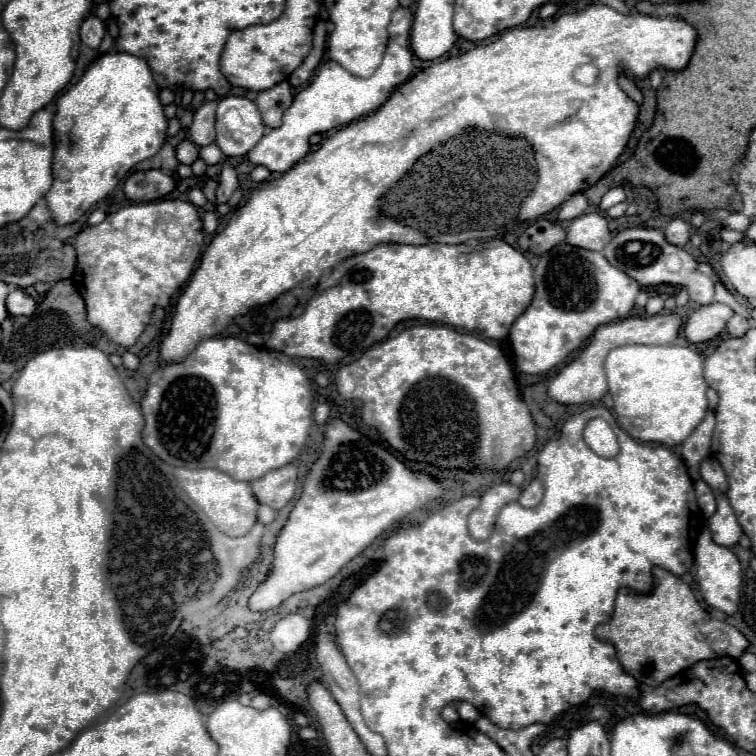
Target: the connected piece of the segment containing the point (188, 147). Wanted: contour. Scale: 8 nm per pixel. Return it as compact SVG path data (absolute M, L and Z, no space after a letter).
M190 140L180 142L180 146L176 148L176 158L178 158L180 164L190 166L194 160L198 160L198 148L196 148L196 144L192 144Z

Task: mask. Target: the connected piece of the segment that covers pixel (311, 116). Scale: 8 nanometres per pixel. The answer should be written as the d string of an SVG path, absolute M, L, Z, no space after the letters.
M400 6L392 14L392 22L388 26L390 40L388 40L388 48L384 52L384 60L370 78L352 76L334 60L324 62L318 68L312 82L296 94L292 106L284 112L282 126L272 130L270 134L262 136L262 140L246 154L246 158L254 166L266 166L270 172L288 172L288 168L298 164L298 160L302 160L308 154L310 136L314 132L326 132L326 128L340 128L340 126L366 116L368 112L374 112L376 108L380 108L386 102L386 98L392 94L392 90L396 86L404 84L412 76L414 54L408 50L410 26L412 26L412 12L408 8Z

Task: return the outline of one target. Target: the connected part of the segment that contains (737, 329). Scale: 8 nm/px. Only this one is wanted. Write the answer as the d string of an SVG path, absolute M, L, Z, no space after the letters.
M734 314L730 320L728 320L728 332L732 334L732 336L742 336L744 332L748 332L748 328L750 328L750 324L748 324L748 320L744 318L744 316L740 316L740 314Z

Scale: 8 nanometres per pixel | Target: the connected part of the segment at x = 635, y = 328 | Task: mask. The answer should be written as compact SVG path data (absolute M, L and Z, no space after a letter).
M656 314L656 316L648 316L648 318L626 318L626 320L610 322L610 324L596 328L596 332L592 334L586 348L578 354L578 358L568 362L556 374L556 378L550 382L548 396L554 402L564 404L564 406L600 402L604 398L604 394L608 392L606 376L604 376L604 358L610 350L624 346L624 344L670 344L678 336L678 330L680 330L680 318L676 314Z

